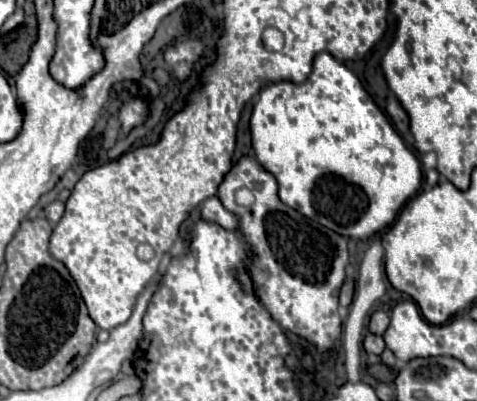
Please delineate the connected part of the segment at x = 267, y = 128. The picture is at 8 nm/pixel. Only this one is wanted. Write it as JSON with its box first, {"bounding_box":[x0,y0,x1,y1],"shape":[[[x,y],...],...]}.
{"bounding_box":[250,52,422,238],"shape":[[[322,52],[314,58],[314,68],[304,82],[296,84],[296,82],[290,82],[290,80],[280,80],[280,82],[270,82],[266,88],[260,90],[258,102],[256,102],[256,106],[252,110],[252,118],[250,118],[250,132],[252,132],[252,148],[254,148],[254,154],[256,154],[256,160],[260,162],[260,166],[264,170],[268,170],[276,178],[280,200],[284,204],[288,204],[290,208],[296,208],[304,216],[314,218],[318,224],[322,224],[322,226],[326,226],[326,228],[330,228],[338,234],[350,236],[350,238],[368,238],[374,232],[378,232],[380,228],[394,222],[398,210],[418,192],[418,188],[422,184],[422,168],[420,168],[416,154],[406,148],[406,144],[402,142],[402,138],[394,130],[385,112],[379,106],[376,106],[372,96],[364,90],[360,78],[350,68],[346,68],[342,62],[338,62],[336,58],[332,58],[326,52]]]}

